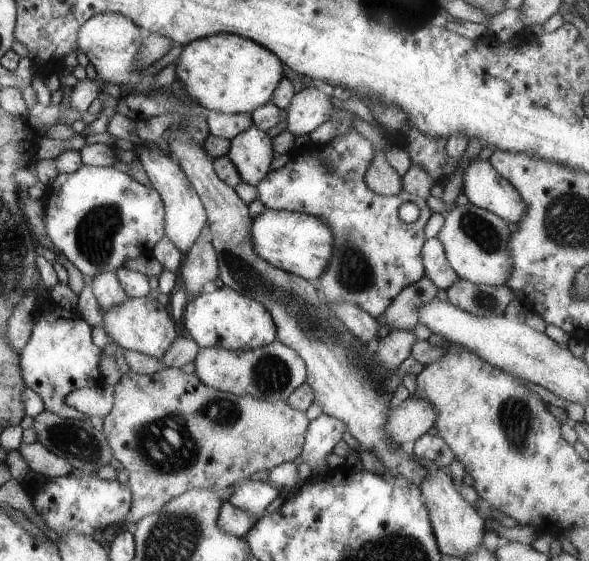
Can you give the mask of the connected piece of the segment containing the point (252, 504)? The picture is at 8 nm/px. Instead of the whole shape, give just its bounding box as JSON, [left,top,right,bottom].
[227,479,280,518]

